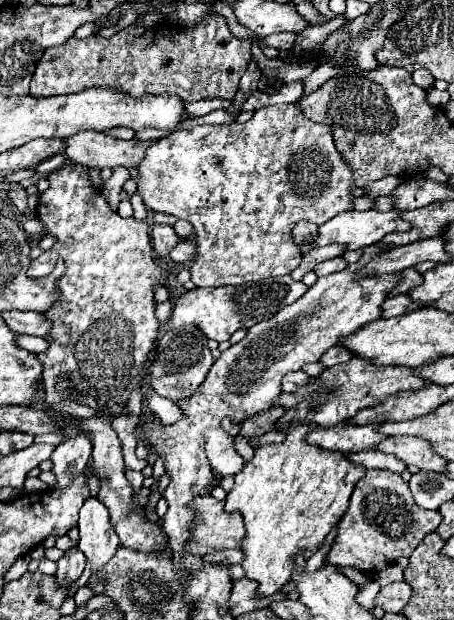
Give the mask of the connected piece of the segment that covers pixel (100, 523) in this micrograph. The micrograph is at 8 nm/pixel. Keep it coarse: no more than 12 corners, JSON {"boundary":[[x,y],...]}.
{"boundary":[[98,498],[80,508],[80,542],[92,576],[86,586],[104,594],[102,566],[118,550],[108,508]]}

